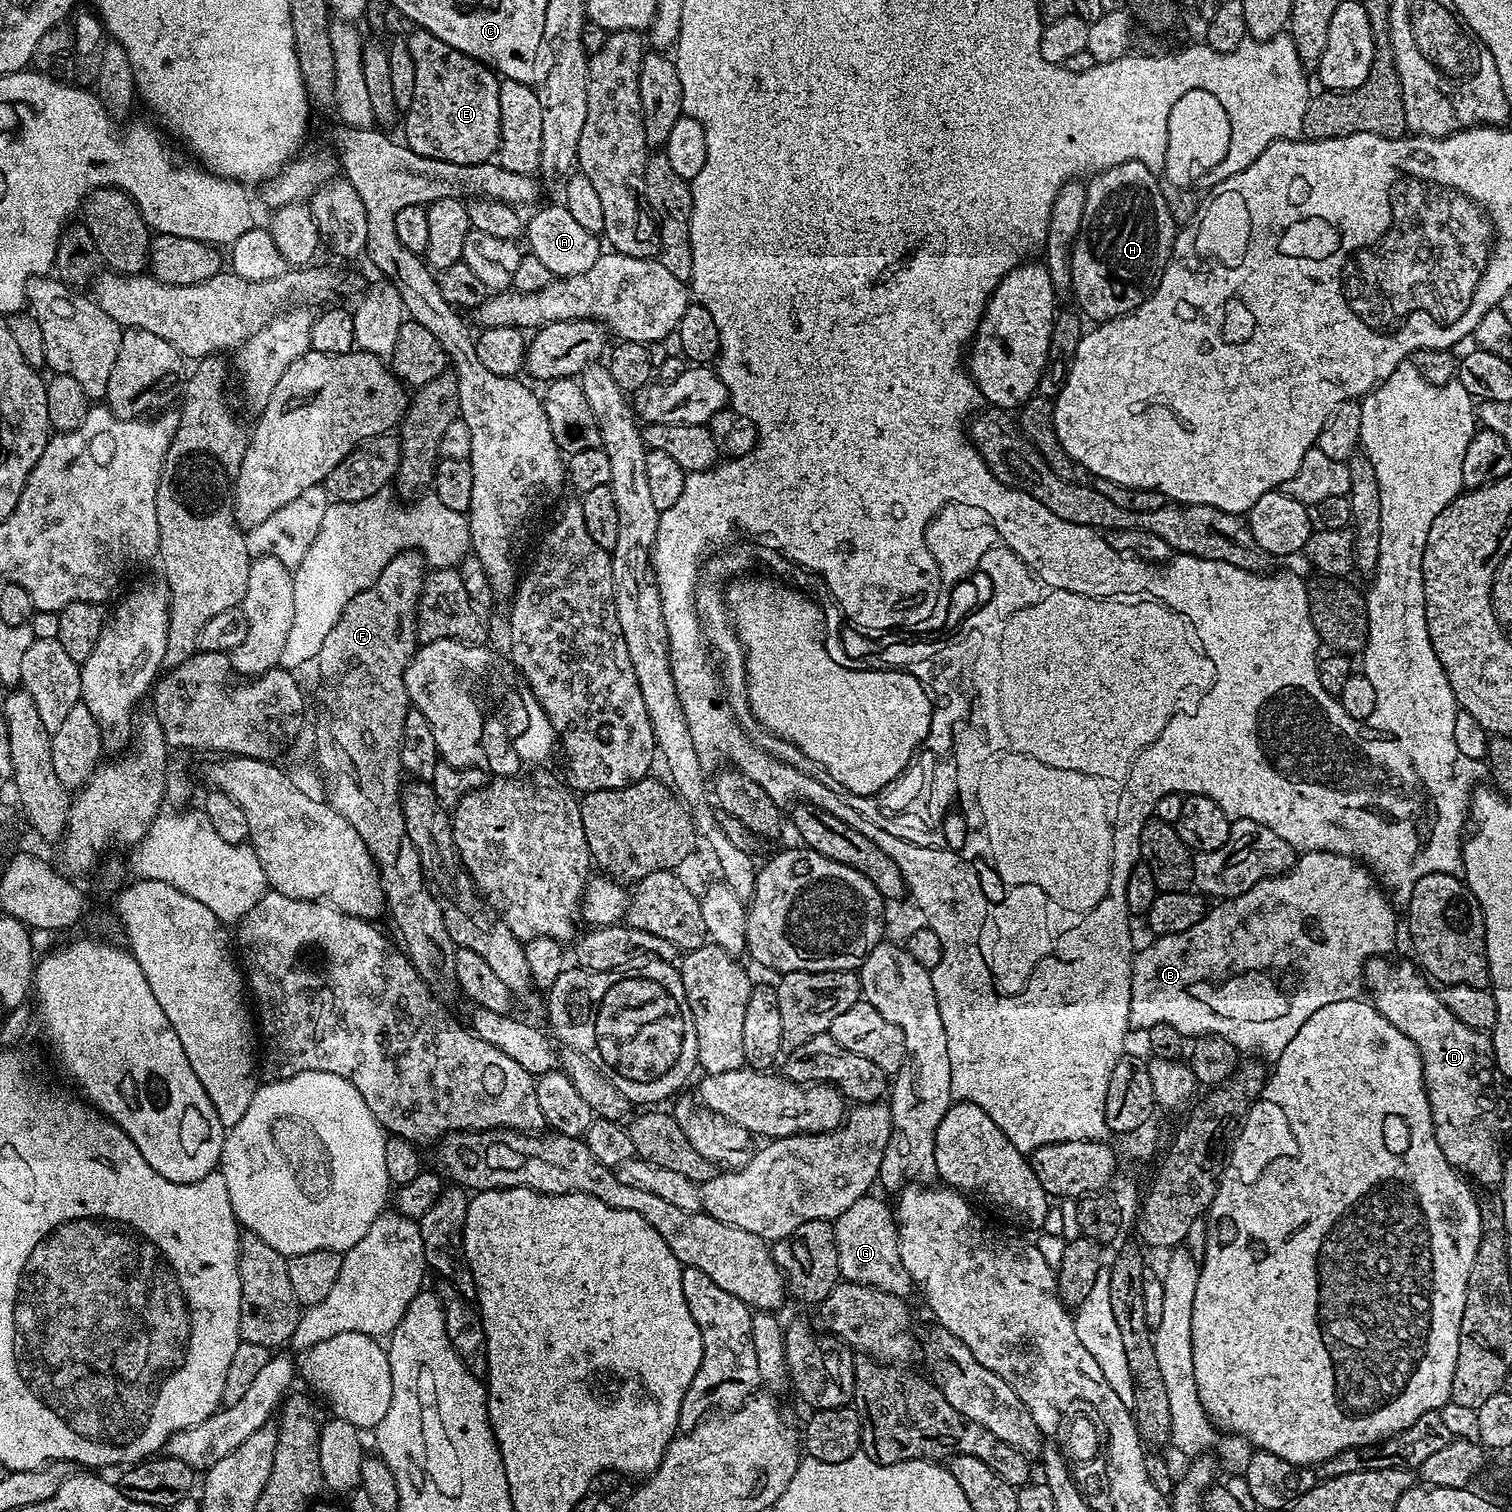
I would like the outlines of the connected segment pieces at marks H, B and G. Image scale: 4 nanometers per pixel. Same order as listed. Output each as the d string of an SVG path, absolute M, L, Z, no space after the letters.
M1131 160L1122 162L1118 166L1110 166L1105 172L1097 172L1087 181L1086 190L1086 210L1082 214L1082 230L1078 234L1075 246L1072 247L1072 291L1071 295L1076 296L1075 307L1079 309L1085 317L1088 316L1092 322L1103 322L1113 320L1119 316L1125 316L1127 312L1133 312L1137 306L1147 297L1152 295L1152 291L1158 286L1158 282L1164 273L1164 267L1172 256L1172 243L1176 241L1178 225L1173 222L1170 210L1166 206L1164 188L1159 184L1157 173L1151 172L1142 161Z
M1305 852L1299 857L1292 865L1291 871L1284 872L1280 876L1267 877L1265 880L1258 882L1250 890L1246 890L1245 893L1232 899L1225 899L1223 902L1217 903L1215 906L1209 907L1208 912L1202 919L1194 926L1190 926L1190 930L1182 930L1179 934L1166 934L1165 936L1157 936L1148 944L1144 949L1135 953L1132 962L1132 985L1130 986L1130 1025L1133 1029L1141 1028L1141 1030L1147 1030L1150 1027L1158 1025L1158 1023L1168 1023L1170 1026L1181 1032L1185 1038L1199 1038L1202 1036L1218 1036L1226 1038L1228 1042L1237 1048L1244 1054L1255 1054L1261 1059L1275 1060L1280 1057L1282 1050L1286 1048L1286 1045L1295 1034L1298 1034L1298 1030L1306 1024L1308 1018L1311 1017L1317 1010L1322 1010L1324 1006L1330 1006L1333 1002L1342 1002L1343 1000L1354 1000L1357 999L1365 991L1366 981L1364 979L1364 968L1367 966L1368 961L1373 960L1376 956L1387 957L1388 951L1396 944L1396 912L1397 909L1394 907L1389 895L1380 887L1375 876L1372 875L1371 871L1359 859L1343 856L1342 854L1334 854L1333 852Z
M869 1194L858 1198L850 1210L846 1210L834 1221L838 1266L845 1281L853 1284L869 1284L895 1296L907 1297L914 1288L906 1266L900 1257L900 1233L891 1207L888 1208L876 1197Z

